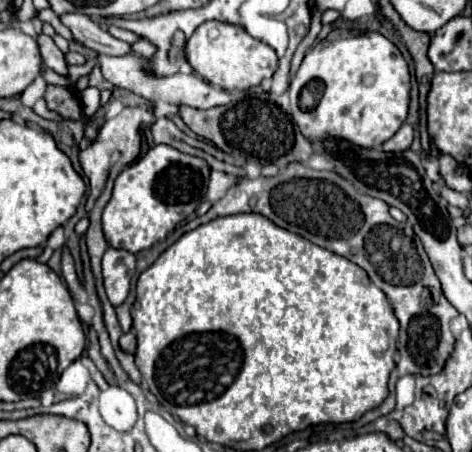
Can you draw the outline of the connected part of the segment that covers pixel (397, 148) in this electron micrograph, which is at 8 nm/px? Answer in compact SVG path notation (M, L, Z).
M403 124L399 128L399 132L391 140L385 142L383 150L385 152L403 152L403 150L407 150L411 146L411 142L413 142L413 128L409 124Z

